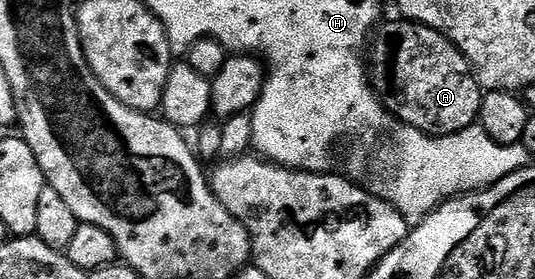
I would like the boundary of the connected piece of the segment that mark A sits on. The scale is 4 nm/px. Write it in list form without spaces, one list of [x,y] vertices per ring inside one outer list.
[[[402,17],[396,20],[396,23],[383,21],[376,26],[365,55],[371,87],[376,97],[383,102],[384,109],[399,122],[424,131],[426,135],[456,135],[458,131],[476,126],[484,92],[467,58],[440,31],[435,31],[423,23],[412,23]]]

